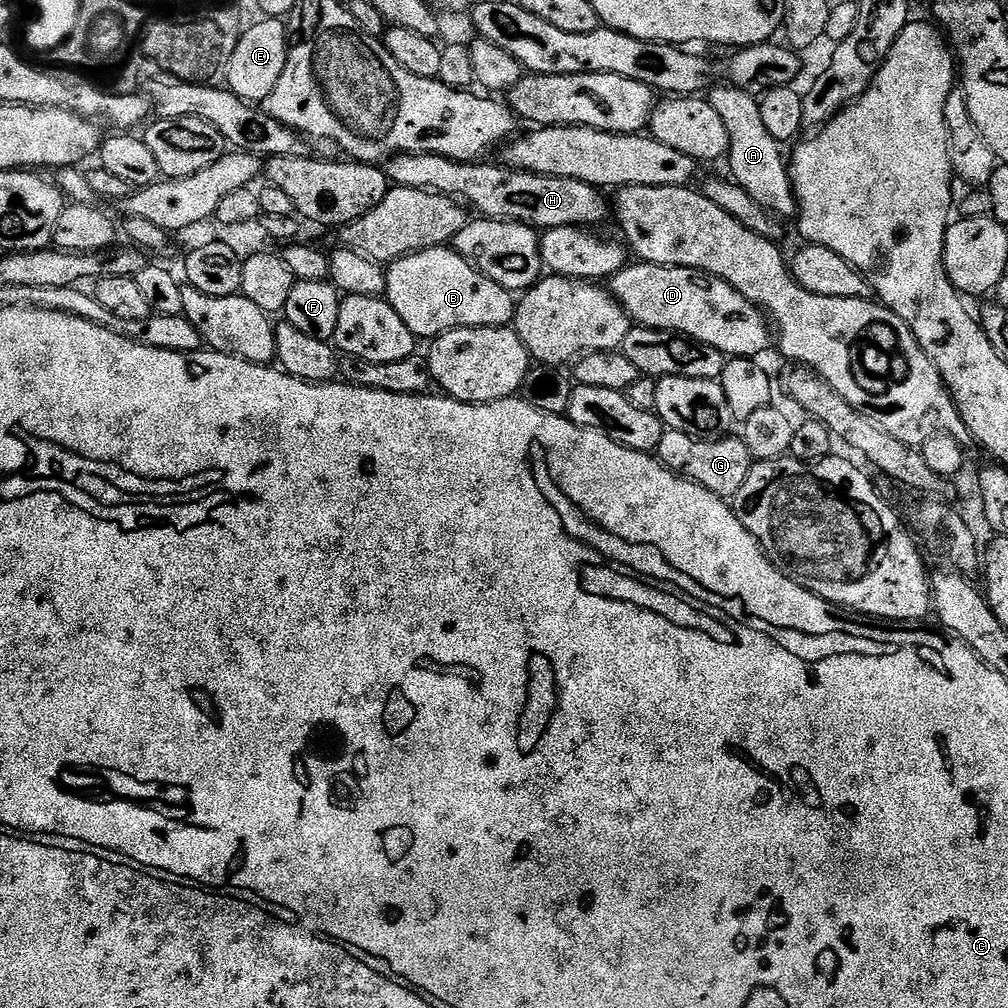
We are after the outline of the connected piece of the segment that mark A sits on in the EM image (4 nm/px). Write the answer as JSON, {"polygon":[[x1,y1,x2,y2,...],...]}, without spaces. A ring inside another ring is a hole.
{"polygon":[[727,82,713,87,707,93,706,99,714,106,714,110,718,110,718,115,726,124,728,135,726,163,732,171,731,179,738,186,742,186,742,190,746,190,746,194,750,194,750,198,754,198,758,206,762,206,773,216,795,217,798,209,796,195,792,193,790,168,786,163,785,153,784,156,780,153,783,152,782,145,774,138,770,138,770,133,766,131,766,125,762,122,759,99,752,92,744,92]]}

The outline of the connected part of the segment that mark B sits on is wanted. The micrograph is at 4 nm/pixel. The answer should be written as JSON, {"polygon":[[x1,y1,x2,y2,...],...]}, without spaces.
{"polygon":[[451,246,412,252,391,261,386,271,387,302,417,338,435,338,455,328,502,328,515,321,517,301,513,293,498,286]]}

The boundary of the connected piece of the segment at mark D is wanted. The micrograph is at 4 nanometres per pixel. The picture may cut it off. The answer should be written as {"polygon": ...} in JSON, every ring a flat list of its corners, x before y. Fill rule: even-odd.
{"polygon":[[632,262,611,277,610,291,637,325,667,332,681,332,683,336,710,342,710,346,722,350,725,357,756,358,761,355,759,352,764,352,768,348,770,324,765,313,742,294,738,294,738,290,734,290,727,282,710,276,707,272,698,272,695,268,665,268,662,264]]}

